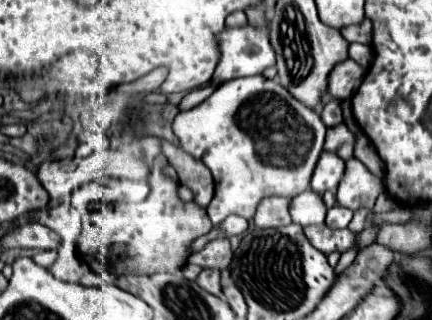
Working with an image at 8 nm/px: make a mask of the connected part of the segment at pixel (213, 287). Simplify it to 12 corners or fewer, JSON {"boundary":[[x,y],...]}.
{"boundary":[[203,270],[197,284],[209,294],[223,298],[219,272]]}

